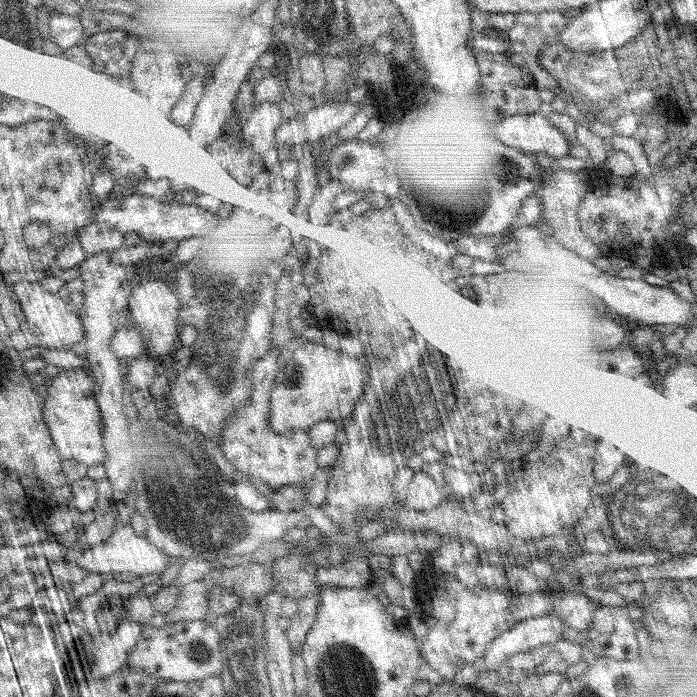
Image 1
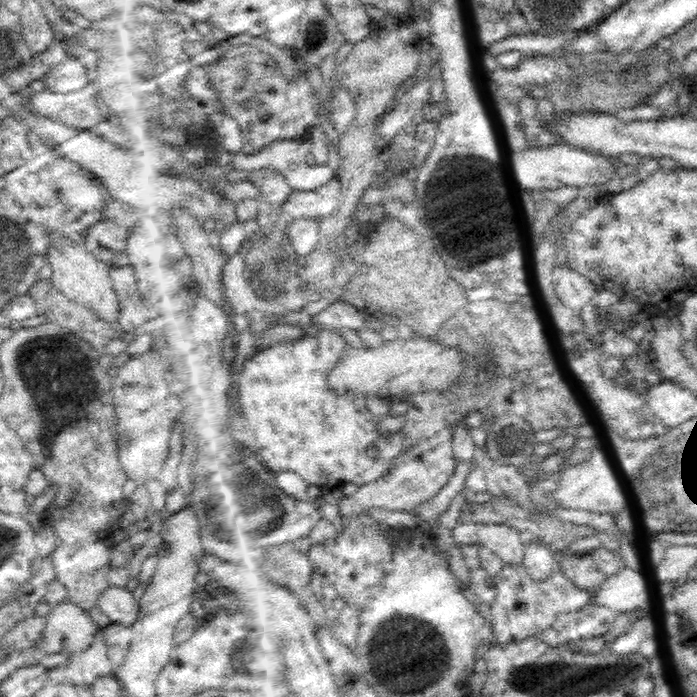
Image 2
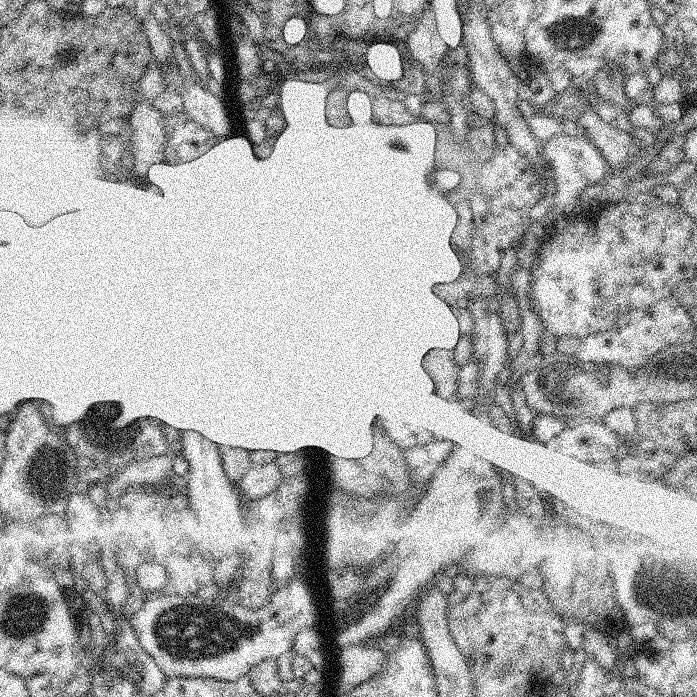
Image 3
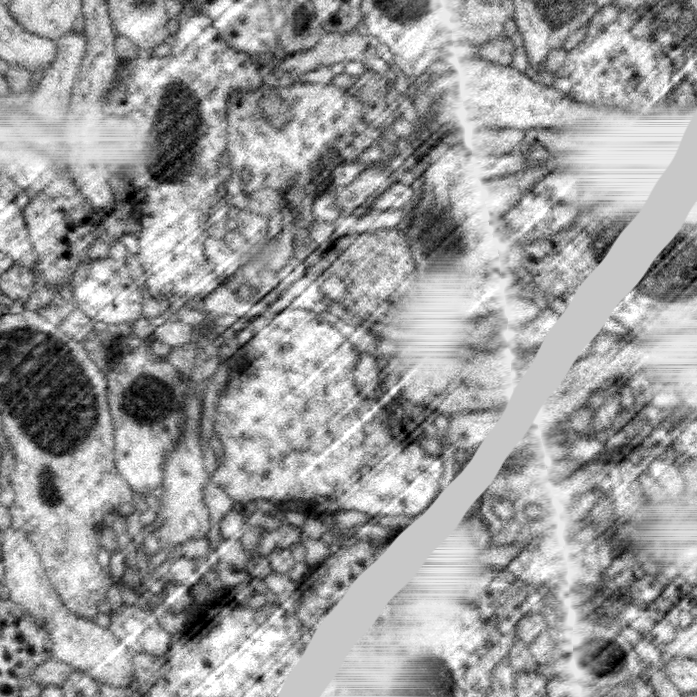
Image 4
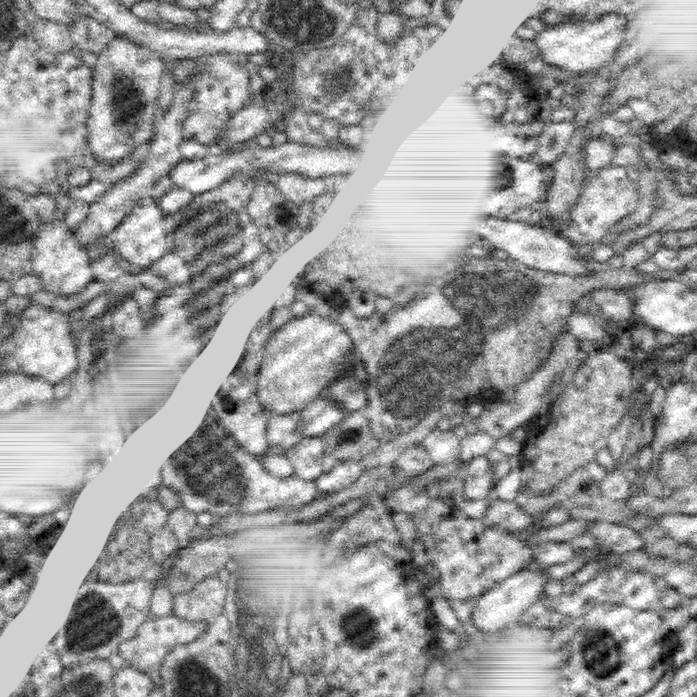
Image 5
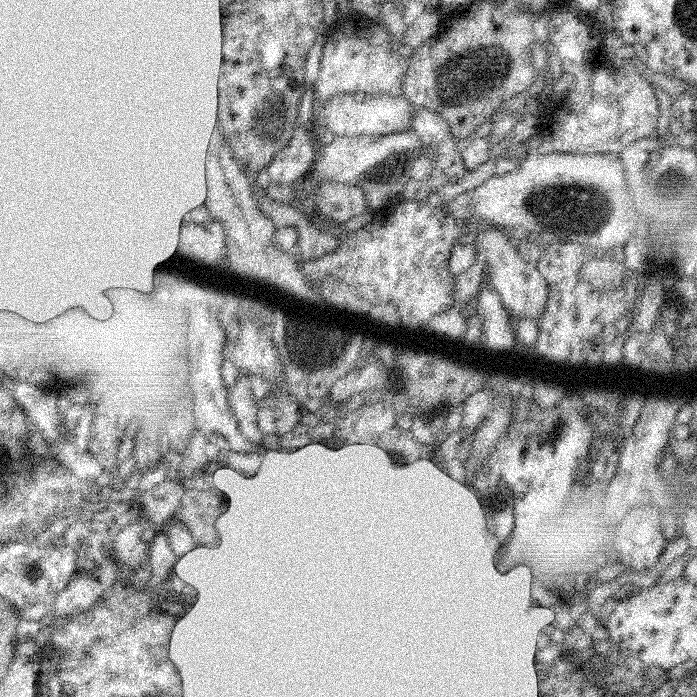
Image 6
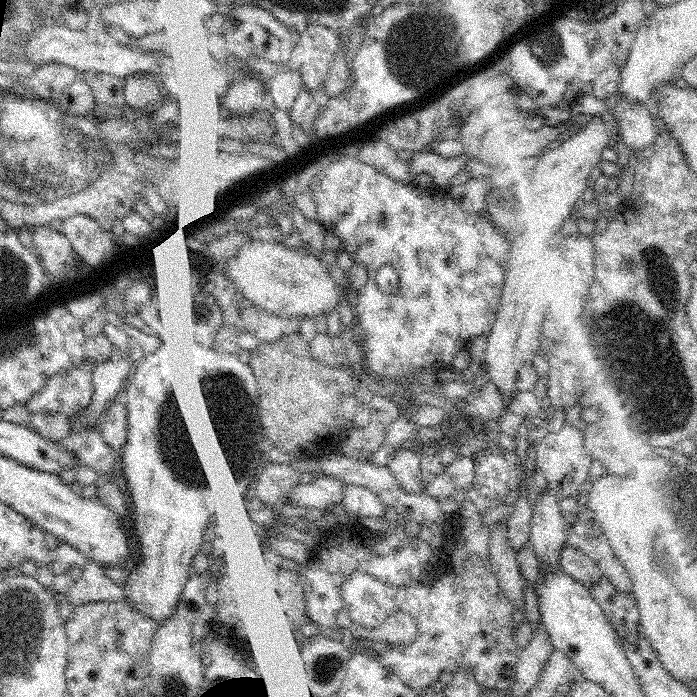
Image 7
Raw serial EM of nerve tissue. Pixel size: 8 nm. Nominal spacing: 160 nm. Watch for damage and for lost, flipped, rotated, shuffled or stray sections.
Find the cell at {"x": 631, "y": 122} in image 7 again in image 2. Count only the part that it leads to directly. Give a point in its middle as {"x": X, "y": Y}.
{"x": 121, "y": 608}

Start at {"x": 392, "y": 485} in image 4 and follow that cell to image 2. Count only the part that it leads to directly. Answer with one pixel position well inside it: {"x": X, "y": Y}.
{"x": 289, "y": 416}

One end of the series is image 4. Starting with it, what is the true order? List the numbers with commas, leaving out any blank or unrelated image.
4, 7, 2, 1, 5, 3, 6

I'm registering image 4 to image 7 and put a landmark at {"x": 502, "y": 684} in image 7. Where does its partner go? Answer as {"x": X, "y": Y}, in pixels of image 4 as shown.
{"x": 110, "y": 65}

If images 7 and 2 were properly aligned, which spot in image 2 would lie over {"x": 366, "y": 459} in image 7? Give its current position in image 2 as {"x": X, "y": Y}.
{"x": 325, "y": 231}

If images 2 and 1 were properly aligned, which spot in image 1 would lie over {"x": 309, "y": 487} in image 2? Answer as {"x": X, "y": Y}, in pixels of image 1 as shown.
{"x": 262, "y": 504}

